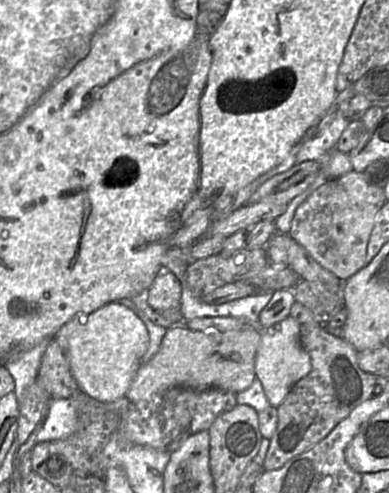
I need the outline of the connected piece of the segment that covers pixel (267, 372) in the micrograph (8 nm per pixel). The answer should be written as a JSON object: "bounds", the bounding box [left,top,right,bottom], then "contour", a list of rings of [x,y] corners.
{"bounds":[255,317,312,408],"contour":[[[286,317],[279,323],[260,330],[261,340],[257,349],[255,359],[256,378],[262,384],[264,393],[271,406],[278,408],[293,386],[303,377],[308,375],[312,369],[311,358],[301,344],[300,324],[292,317]]]}

